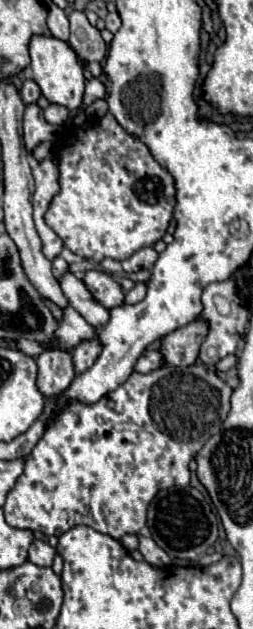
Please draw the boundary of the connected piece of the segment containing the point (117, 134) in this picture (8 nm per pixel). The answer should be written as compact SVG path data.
M107 112L97 122L83 122L81 126L67 128L65 132L61 130L55 156L59 164L59 194L53 196L45 212L45 222L63 240L65 248L85 260L125 260L137 250L153 246L163 238L175 206L173 176L157 164L141 140L127 134L117 124L113 114Z

